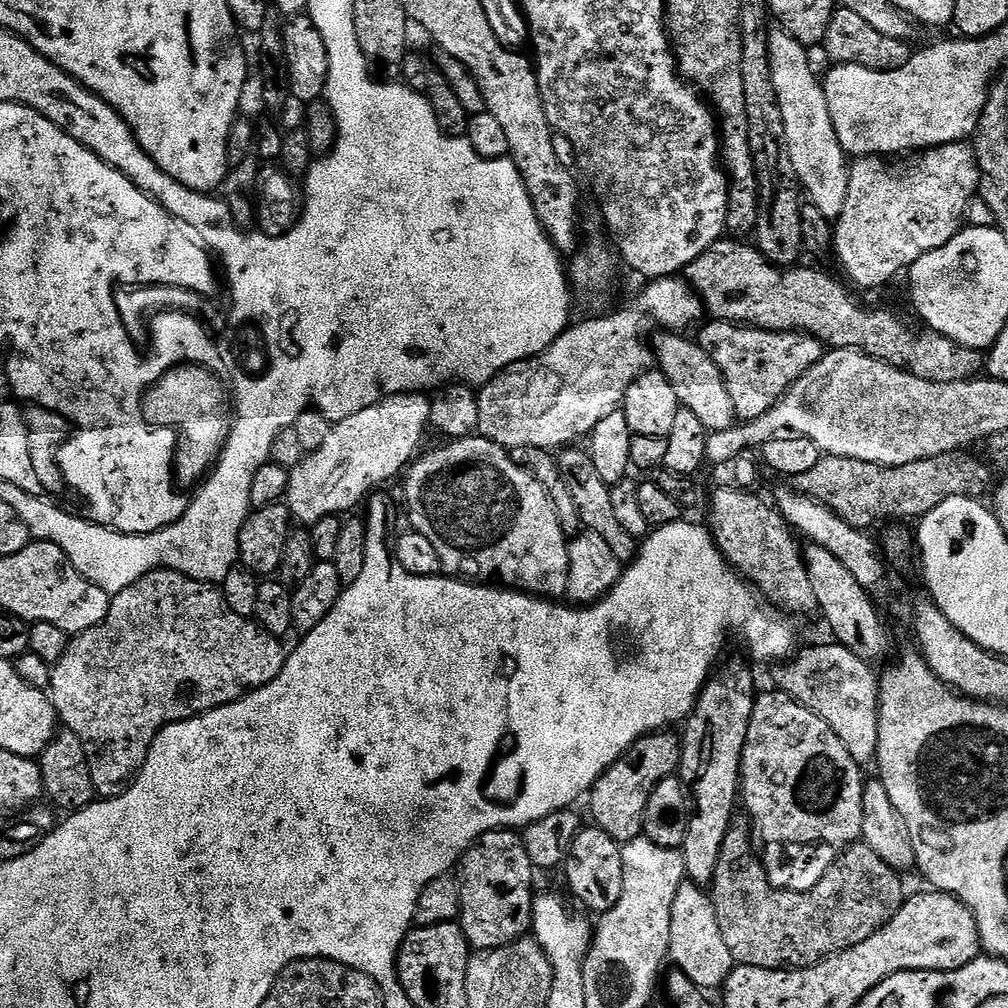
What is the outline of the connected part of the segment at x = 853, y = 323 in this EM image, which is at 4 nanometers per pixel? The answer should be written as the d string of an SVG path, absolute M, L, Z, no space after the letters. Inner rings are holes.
M722 238L718 242L714 242L714 246L710 246L710 250L703 252L698 258L694 258L694 262L690 262L686 269L686 279L696 295L700 297L706 309L707 315L713 320L728 320L732 324L743 324L749 328L764 328L768 332L806 332L814 339L819 340L821 344L827 346L829 349L833 348L853 348L859 352L865 352L870 358L886 362L890 366L894 366L903 372L914 374L918 378L922 378L926 382L958 382L959 380L974 380L977 379L985 371L986 356L983 351L967 348L958 342L954 342L950 338L946 338L942 334L938 334L933 328L927 326L919 326L915 328L912 324L907 324L900 316L895 316L892 312L887 312L884 308L867 308L864 304L859 304L858 301L852 297L853 289L849 287L843 279L835 280L828 272L819 272L816 268L804 268L805 266L793 266L782 269L778 265L770 263L766 257L759 251L756 246L751 243L743 244L743 239L732 238L736 240L728 240L729 238Z

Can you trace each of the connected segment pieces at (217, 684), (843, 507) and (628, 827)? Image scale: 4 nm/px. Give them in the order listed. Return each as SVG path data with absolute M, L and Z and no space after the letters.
M157 568L155 572L146 574L138 582L126 586L126 590L115 593L112 596L110 610L101 624L69 639L66 654L52 669L50 699L56 707L59 723L67 731L78 734L78 738L84 743L84 749L88 752L90 774L97 793L101 797L111 798L121 791L122 786L135 781L140 775L140 768L146 762L154 738L158 738L158 734L167 724L177 724L201 716L203 712L233 704L251 692L257 692L262 686L274 682L274 678L278 678L278 674L284 671L284 665L290 660L289 653L284 653L284 643L281 637L270 634L265 628L260 627L255 619L235 613L227 604L223 591L215 583L195 580L186 574L174 571L173 568Z
M971 451L947 452L934 458L922 458L922 462L906 462L906 466L878 466L874 462L862 462L858 458L842 458L824 454L821 455L818 466L806 470L806 474L795 476L794 487L803 496L814 498L830 510L834 510L834 514L838 514L838 518L842 518L851 528L872 530L879 520L908 522L904 520L912 520L915 516L931 517L935 508L948 503L948 500L955 496L983 497L980 495L988 487L989 489L993 487L994 472L983 459L980 461L978 457L971 456L968 452Z
M672 730L649 732L635 740L624 757L600 775L587 797L586 803L592 807L591 823L610 834L610 838L614 838L621 846L644 835L644 815L650 794L654 794L656 787L667 776L679 773L682 740L674 733Z

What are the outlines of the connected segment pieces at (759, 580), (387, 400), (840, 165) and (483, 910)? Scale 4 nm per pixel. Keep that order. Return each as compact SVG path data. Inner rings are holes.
M716 488L712 496L712 524L710 531L712 539L720 548L725 560L768 601L774 608L780 609L785 614L792 612L817 611L814 598L814 586L810 582L808 568L804 564L804 554L801 541L792 527L784 521L783 516L771 503L768 504L762 497L756 496L755 491L743 492L742 490L722 490Z
M403 392L397 396L385 396L374 406L362 410L358 414L350 414L350 418L335 421L326 442L318 446L318 450L307 453L304 461L291 468L288 474L288 494L286 507L301 525L311 526L322 518L337 514L348 514L351 508L365 503L366 497L377 491L387 480L399 477L417 459L421 451L420 443L424 440L424 431L430 428L429 397L418 392Z
M772 30L769 34L770 68L773 71L774 89L782 106L782 120L786 122L786 146L790 162L794 162L794 174L800 179L801 189L807 199L825 216L827 220L837 221L846 210L846 198L850 194L850 157L845 152L838 134L834 134L834 118L830 118L830 106L826 106L826 94L821 77L816 77L812 64L808 61L809 49L799 44L789 32Z
M516 830L482 834L460 857L458 879L462 890L462 906L458 923L473 949L501 948L525 939L533 931L532 875L534 869L530 854L526 854L524 837Z

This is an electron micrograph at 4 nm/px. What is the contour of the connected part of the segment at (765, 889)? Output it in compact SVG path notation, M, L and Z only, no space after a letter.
M733 823L726 834L716 879L710 888L718 926L721 927L722 937L736 964L759 968L806 968L835 952L858 946L858 942L866 942L870 934L882 930L882 926L886 926L886 922L890 922L890 918L894 918L894 914L898 914L898 910L904 905L906 891L904 892L904 884L900 881L901 873L882 862L882 858L878 858L874 850L870 850L870 846L863 842L847 845L836 857L830 870L826 870L818 886L805 892L787 892L776 888L768 881L768 871L764 869L763 859L754 847L753 833L749 825L744 824Z

